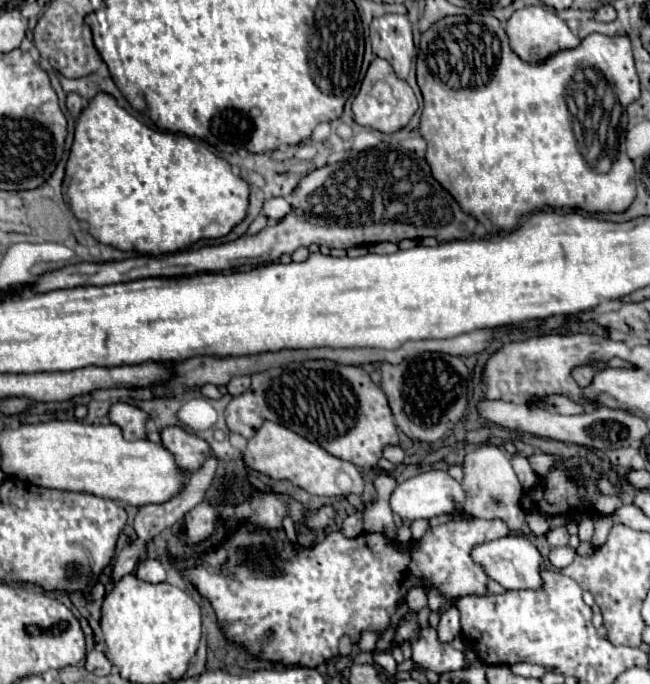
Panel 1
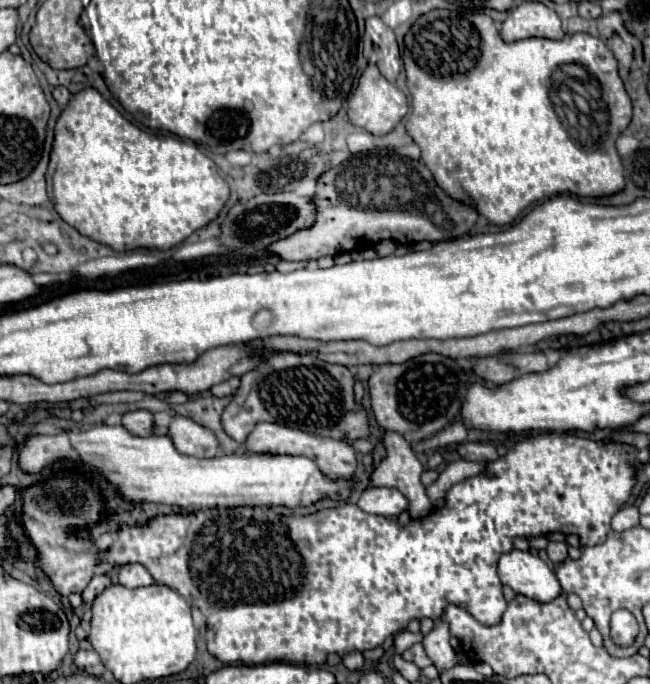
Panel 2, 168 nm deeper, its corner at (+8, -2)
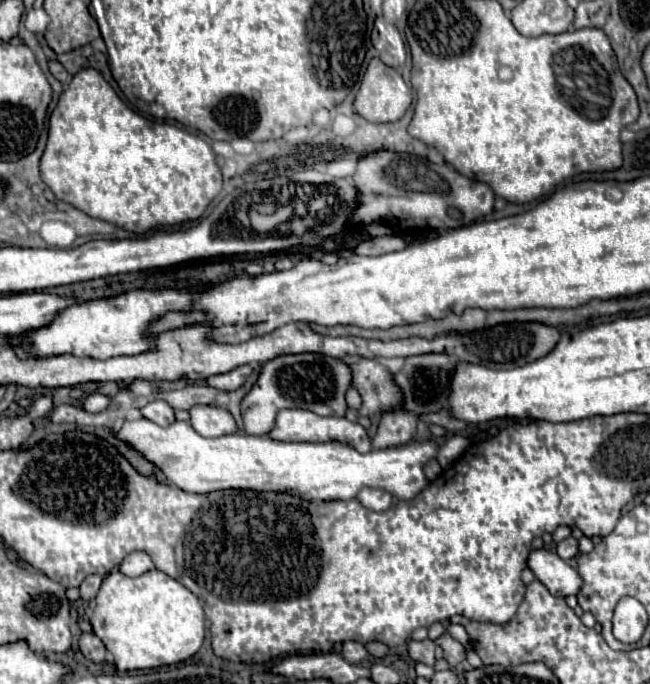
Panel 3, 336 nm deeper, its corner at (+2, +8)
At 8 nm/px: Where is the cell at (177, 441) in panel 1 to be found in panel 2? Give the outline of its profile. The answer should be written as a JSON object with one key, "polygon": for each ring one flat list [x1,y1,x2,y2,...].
{"polygon":[[174,417,168,427,168,437,182,455,192,455,198,459,216,457,220,453,214,433,188,417]]}

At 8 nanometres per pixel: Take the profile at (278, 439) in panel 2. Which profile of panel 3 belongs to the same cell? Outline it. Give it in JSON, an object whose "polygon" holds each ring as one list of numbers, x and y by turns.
{"polygon":[[282,409,276,417,276,425,270,431,270,437,276,441,340,441,348,443,360,453,368,453,372,449,368,431,360,423,352,423,346,417,322,417,308,409]]}

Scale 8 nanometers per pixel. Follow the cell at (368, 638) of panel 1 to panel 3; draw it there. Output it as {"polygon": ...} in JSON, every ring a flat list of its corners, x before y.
{"polygon":[[346,641,344,643,344,649,342,649,342,657,350,663,360,663,364,657,368,655,368,651,364,649,362,643,358,641]]}

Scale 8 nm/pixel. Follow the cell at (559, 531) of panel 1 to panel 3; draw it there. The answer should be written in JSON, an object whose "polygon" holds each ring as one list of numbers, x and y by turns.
{"polygon":[[568,537,568,539,560,541,556,549,558,549,558,555,560,555,564,561,570,561,570,559,574,559,574,557,580,555,580,551,578,551,578,541,576,541,574,537]]}

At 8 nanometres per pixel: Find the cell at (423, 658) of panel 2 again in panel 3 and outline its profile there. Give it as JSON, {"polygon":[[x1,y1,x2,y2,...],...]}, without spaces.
{"polygon":[[430,639,410,641,410,643,408,643,408,653,410,653,410,657,412,657,414,661,424,663,424,665,430,665,430,667,434,667,434,663,436,663,434,649,436,649,436,643,430,641]]}

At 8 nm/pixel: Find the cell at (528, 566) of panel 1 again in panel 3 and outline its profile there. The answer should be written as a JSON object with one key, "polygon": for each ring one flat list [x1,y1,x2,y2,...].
{"polygon":[[546,549,532,551,528,557,528,567,534,571,536,579,550,589,554,597,576,595,582,587,582,577,578,575,578,571,568,561]]}

